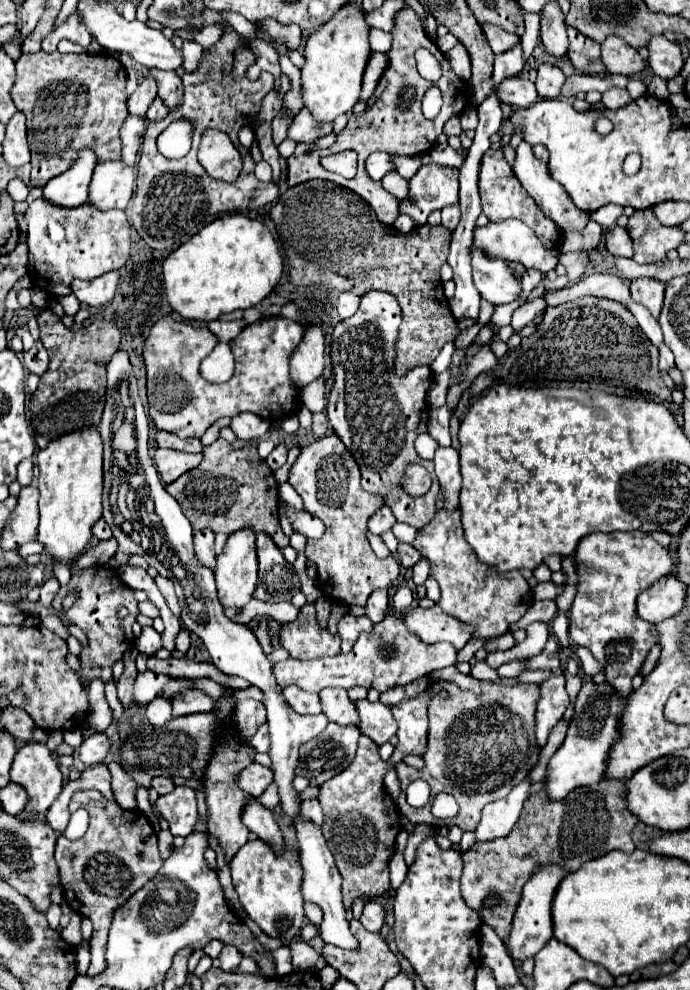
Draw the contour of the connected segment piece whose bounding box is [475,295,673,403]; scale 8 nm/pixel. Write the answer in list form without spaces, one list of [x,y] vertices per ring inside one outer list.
[[[581,297],[573,303],[545,309],[543,321],[519,347],[509,349],[497,367],[475,379],[475,393],[497,381],[515,387],[563,387],[601,389],[621,397],[631,393],[649,395],[671,403],[671,389],[659,377],[659,351],[641,337],[635,317],[617,301],[603,297]]]

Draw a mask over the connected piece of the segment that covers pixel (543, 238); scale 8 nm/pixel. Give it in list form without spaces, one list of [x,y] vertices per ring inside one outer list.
[[[489,149],[483,159],[481,159],[481,169],[479,169],[479,195],[481,195],[481,205],[483,205],[483,213],[489,217],[489,221],[503,221],[503,219],[509,219],[509,217],[515,217],[515,219],[521,219],[525,225],[529,225],[539,241],[547,247],[547,249],[553,249],[557,247],[559,243],[559,237],[561,237],[561,231],[555,223],[551,223],[543,211],[535,205],[533,197],[527,195],[527,191],[519,185],[519,179],[515,177],[513,169],[509,167],[509,163],[505,161],[503,157],[503,151],[501,149]]]

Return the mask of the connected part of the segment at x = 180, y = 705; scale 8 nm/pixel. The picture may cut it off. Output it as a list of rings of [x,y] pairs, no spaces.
[[[189,689],[185,693],[177,693],[171,701],[173,705],[173,717],[193,715],[193,713],[207,713],[213,709],[213,699],[205,695],[203,691]]]

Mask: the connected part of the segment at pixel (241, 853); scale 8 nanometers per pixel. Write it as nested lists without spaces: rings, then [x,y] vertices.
[[[261,839],[247,841],[231,859],[231,877],[233,887],[239,895],[239,901],[247,915],[267,933],[277,937],[283,943],[291,943],[303,927],[303,897],[301,897],[301,879],[303,871],[299,869],[299,857],[287,847],[281,857],[275,857],[271,847]]]

